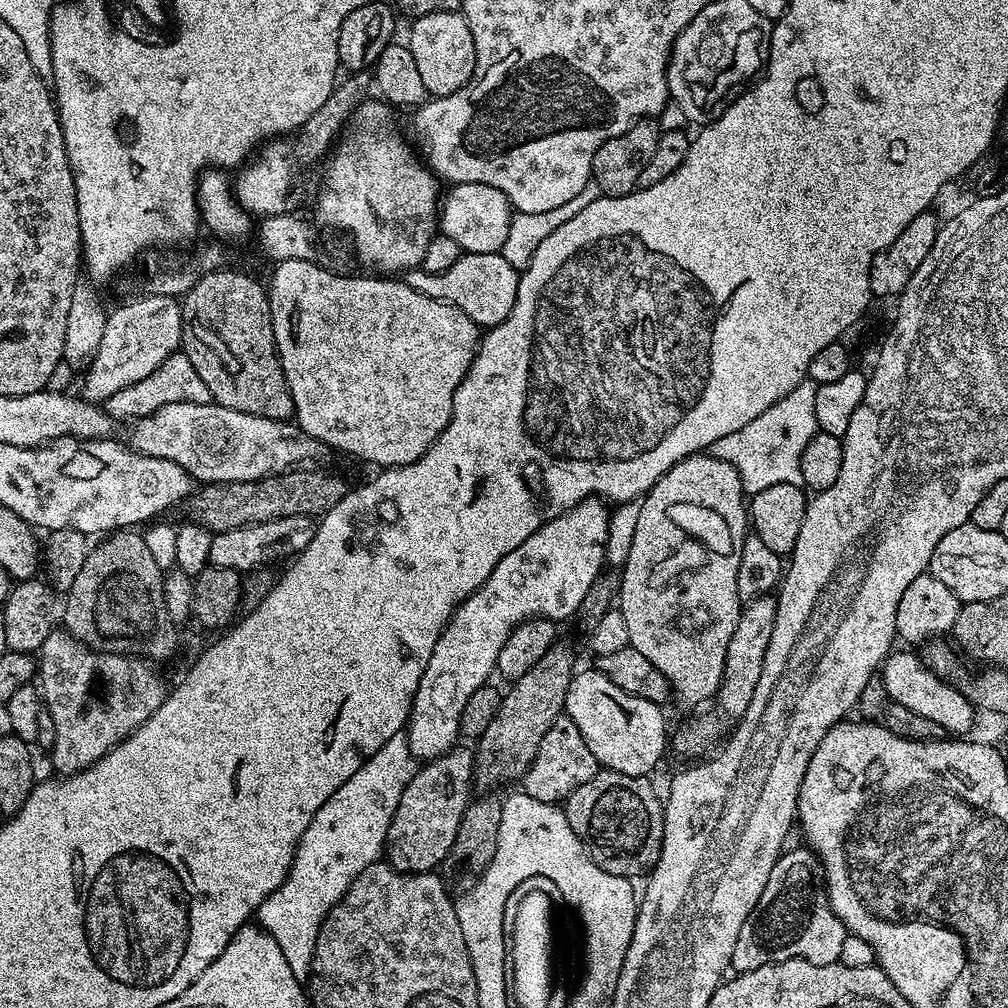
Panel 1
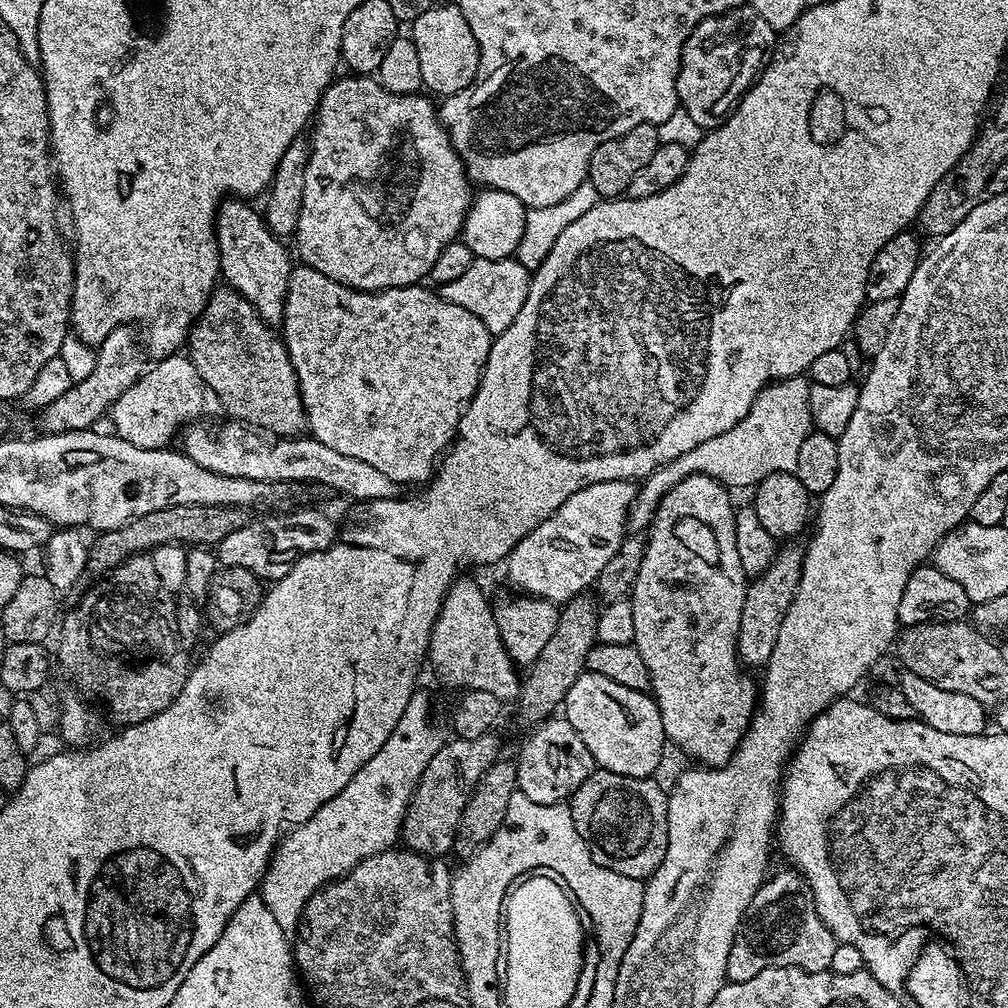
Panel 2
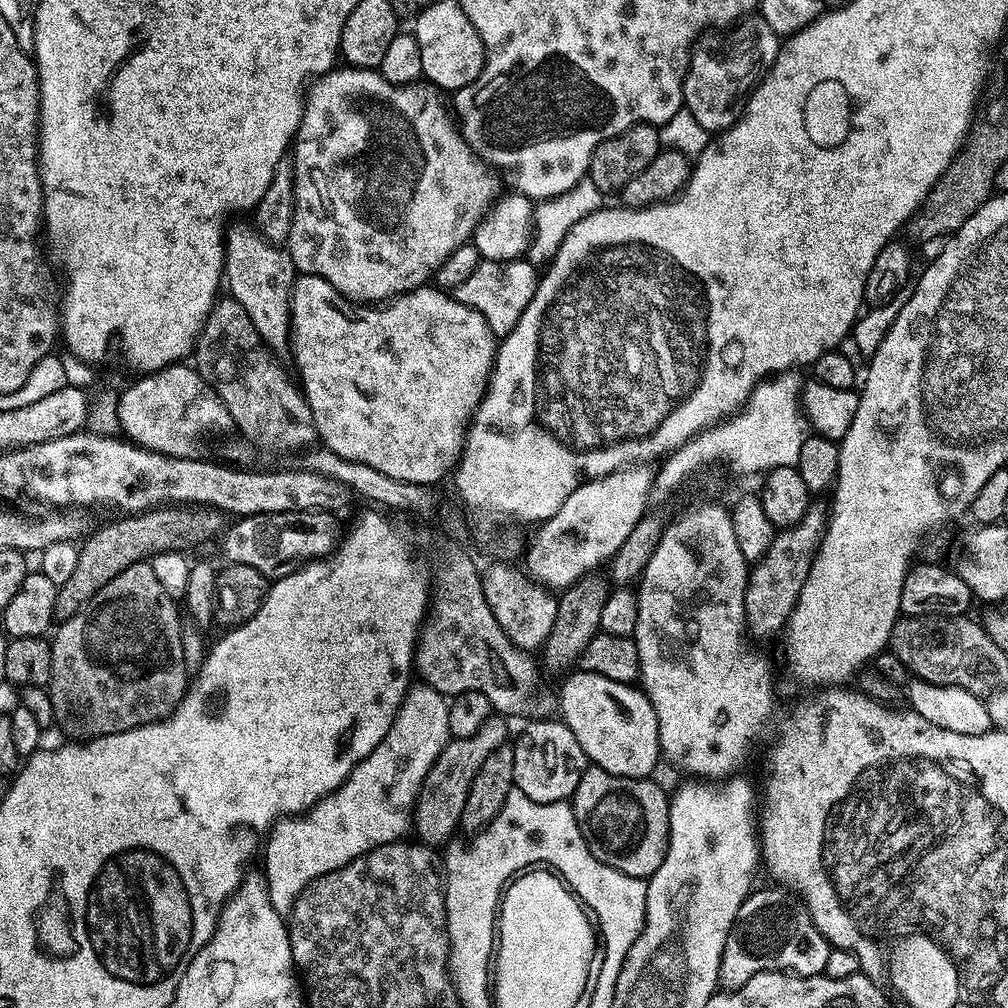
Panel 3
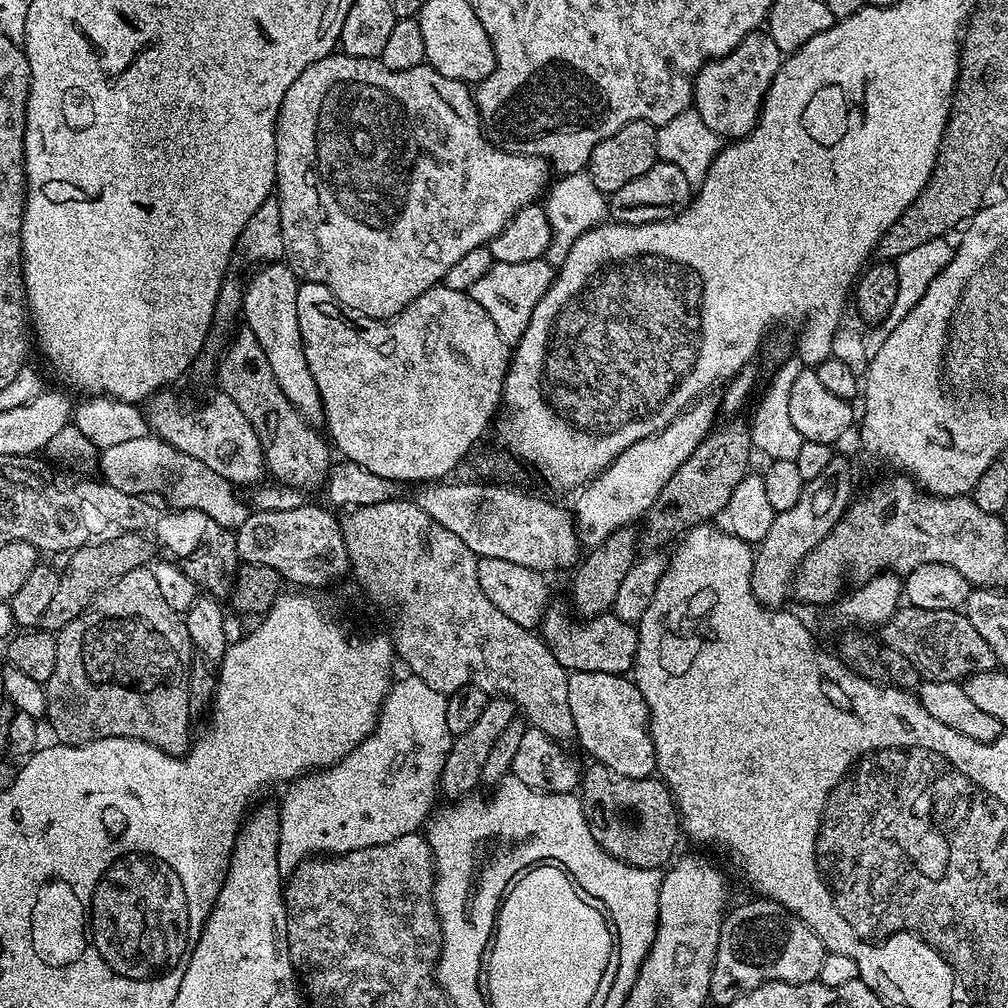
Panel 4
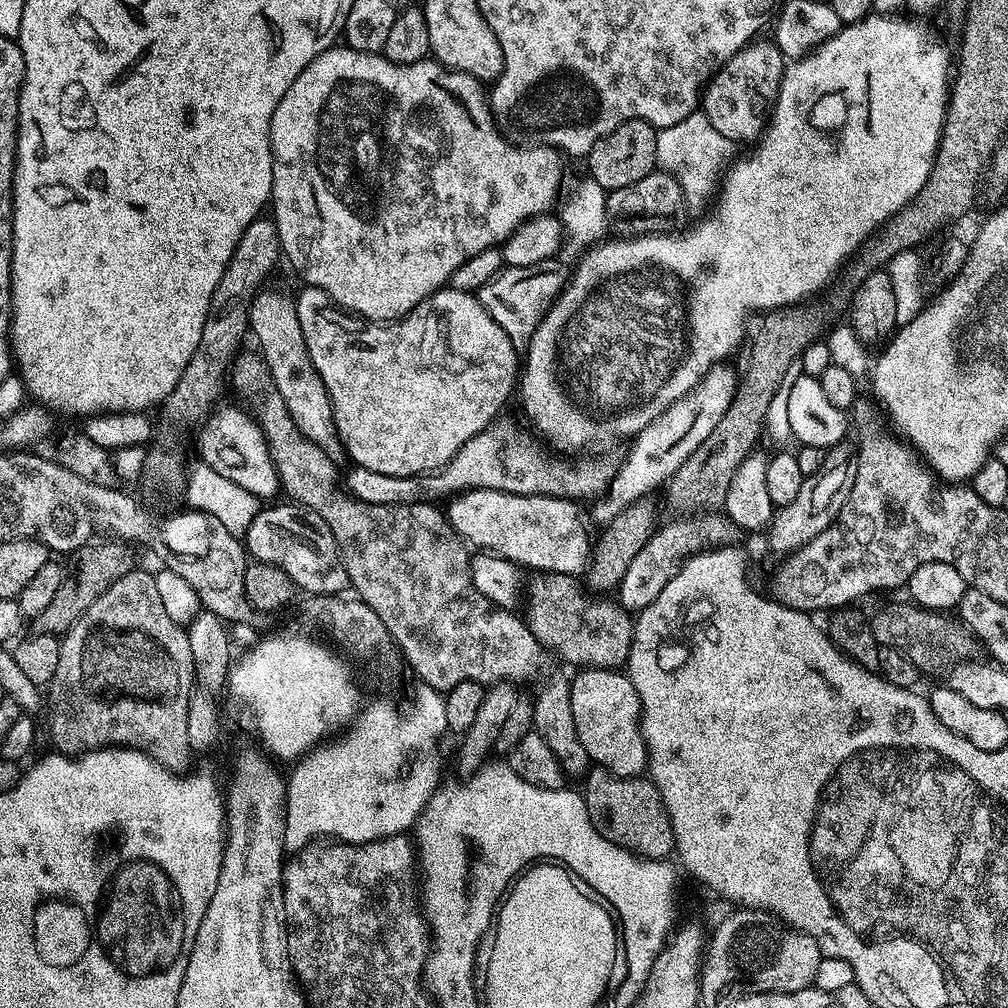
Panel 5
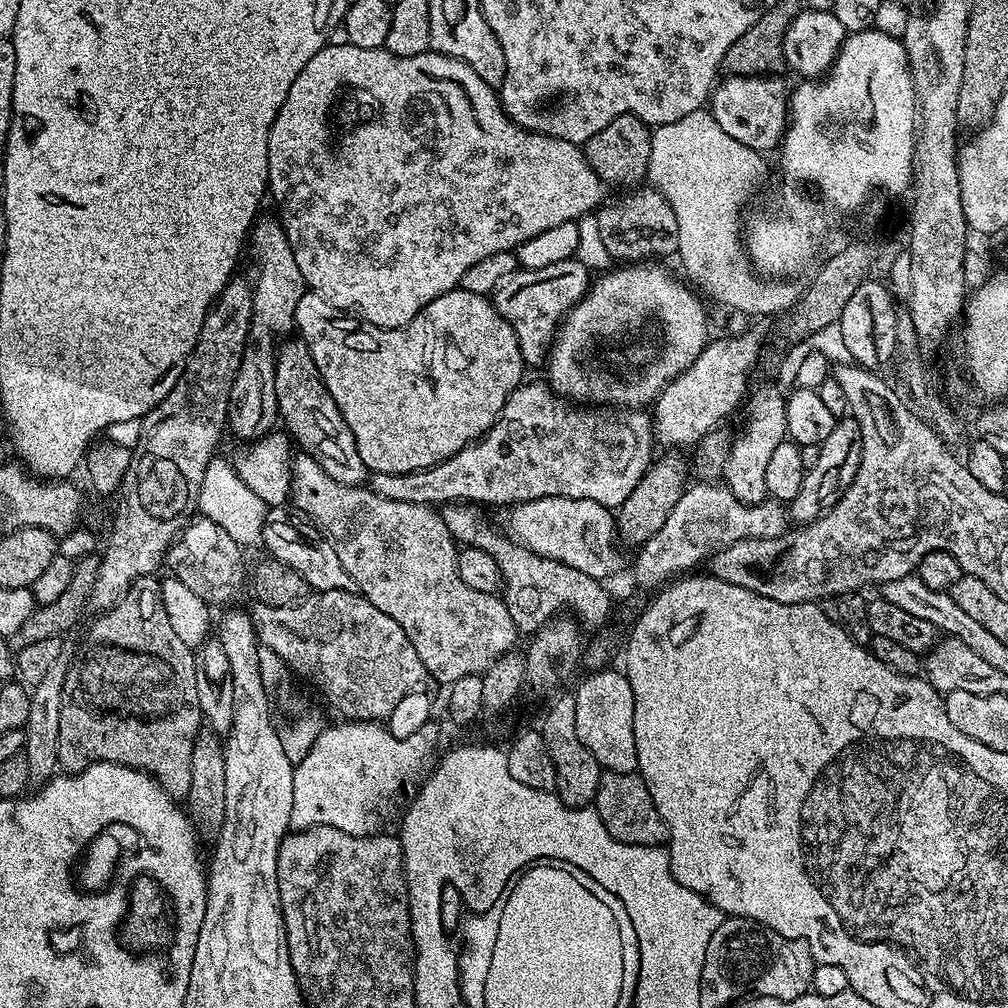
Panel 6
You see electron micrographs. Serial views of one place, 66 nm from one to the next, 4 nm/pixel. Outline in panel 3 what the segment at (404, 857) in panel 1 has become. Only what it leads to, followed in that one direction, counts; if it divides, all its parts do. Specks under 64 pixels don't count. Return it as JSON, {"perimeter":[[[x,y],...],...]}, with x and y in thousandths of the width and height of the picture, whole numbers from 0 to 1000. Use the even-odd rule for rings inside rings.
{"perimeter":[[[489,708],[478,720],[474,720],[474,728],[457,734],[445,733],[444,739],[435,748],[427,768],[423,768],[421,778],[417,781],[417,792],[411,803],[411,825],[414,825],[416,836],[426,839],[438,839],[445,836],[447,827],[455,822],[456,809],[462,800],[462,792],[466,788],[466,780],[470,776],[470,768],[504,733],[505,715],[499,709]]]}

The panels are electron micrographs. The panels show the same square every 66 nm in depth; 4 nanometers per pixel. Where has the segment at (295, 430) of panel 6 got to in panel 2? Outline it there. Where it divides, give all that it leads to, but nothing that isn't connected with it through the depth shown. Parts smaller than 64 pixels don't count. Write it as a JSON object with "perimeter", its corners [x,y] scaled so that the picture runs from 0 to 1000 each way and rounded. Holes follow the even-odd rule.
{"perimeter":[[[223,196],[218,202],[218,205],[214,208],[214,243],[216,244],[216,248],[218,249],[218,274],[221,275],[223,278],[225,285],[230,286],[236,292],[240,292],[244,295],[248,301],[252,304],[252,308],[254,311],[262,316],[263,321],[267,323],[278,323],[281,322],[282,319],[282,297],[284,296],[284,292],[286,291],[286,280],[290,277],[290,268],[292,265],[292,258],[291,255],[288,253],[286,255],[286,250],[284,247],[281,246],[279,239],[276,237],[275,234],[272,233],[271,230],[262,222],[262,215],[259,213],[257,209],[254,210],[252,207],[249,206],[249,201],[243,200],[241,197],[238,196]]]}

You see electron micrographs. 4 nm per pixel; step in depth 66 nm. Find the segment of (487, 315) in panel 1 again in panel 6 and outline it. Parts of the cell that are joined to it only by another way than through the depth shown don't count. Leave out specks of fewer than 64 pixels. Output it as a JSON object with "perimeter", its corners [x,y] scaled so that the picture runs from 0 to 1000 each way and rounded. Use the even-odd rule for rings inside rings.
{"perimeter":[[[570,256],[550,260],[550,264],[538,264],[538,268],[516,266],[492,283],[486,294],[488,303],[502,319],[506,319],[521,362],[539,362],[543,358],[544,346],[561,313],[570,302],[574,302],[584,285],[585,268]]]}

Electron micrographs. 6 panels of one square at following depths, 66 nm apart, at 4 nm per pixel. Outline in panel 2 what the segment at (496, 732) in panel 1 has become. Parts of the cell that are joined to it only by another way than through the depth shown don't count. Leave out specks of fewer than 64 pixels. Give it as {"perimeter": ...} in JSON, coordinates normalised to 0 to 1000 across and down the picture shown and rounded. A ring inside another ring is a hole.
{"perimeter":[[[587,589],[573,590],[556,603],[550,630],[546,637],[542,637],[538,649],[534,649],[534,653],[523,664],[524,671],[522,667],[516,682],[514,699],[522,713],[527,716],[543,714],[551,707],[548,706],[551,702],[553,705],[559,699],[565,681],[569,681],[576,667],[580,666],[581,649],[585,649],[587,642],[593,638],[591,626],[594,612],[593,595]]]}

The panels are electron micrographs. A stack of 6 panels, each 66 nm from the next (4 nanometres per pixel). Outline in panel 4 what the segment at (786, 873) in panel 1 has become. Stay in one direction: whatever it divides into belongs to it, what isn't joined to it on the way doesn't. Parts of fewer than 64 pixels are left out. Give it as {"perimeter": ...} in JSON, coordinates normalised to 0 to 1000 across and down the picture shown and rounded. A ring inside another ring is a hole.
{"perimeter":[[[749,891],[743,897],[730,901],[721,906],[718,916],[714,918],[712,942],[708,950],[708,958],[704,966],[702,986],[708,997],[720,998],[728,994],[738,985],[748,982],[757,976],[771,972],[781,976],[804,976],[813,969],[815,954],[819,947],[817,936],[791,909],[779,907],[778,900],[761,891]]]}

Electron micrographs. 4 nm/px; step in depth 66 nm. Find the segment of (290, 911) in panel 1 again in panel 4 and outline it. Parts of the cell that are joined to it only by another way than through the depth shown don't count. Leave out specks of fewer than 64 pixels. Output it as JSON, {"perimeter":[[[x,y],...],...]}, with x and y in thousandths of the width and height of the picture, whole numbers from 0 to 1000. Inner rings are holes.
{"perimeter":[[[408,669],[402,670],[402,675],[394,674],[385,685],[385,691],[381,694],[377,702],[377,709],[373,712],[373,721],[369,727],[356,738],[347,748],[343,748],[334,758],[327,758],[324,762],[311,764],[291,775],[289,775],[286,787],[282,790],[282,798],[277,799],[278,803],[278,826],[276,827],[276,863],[279,870],[289,869],[301,853],[316,850],[318,847],[336,847],[338,845],[350,845],[350,843],[359,843],[372,837],[382,837],[391,835],[391,831],[402,829],[408,825],[414,824],[426,813],[430,805],[431,797],[429,793],[435,790],[435,779],[437,769],[440,763],[440,757],[444,751],[446,741],[446,731],[442,724],[442,690],[441,688],[431,685],[419,677],[419,673]]]}

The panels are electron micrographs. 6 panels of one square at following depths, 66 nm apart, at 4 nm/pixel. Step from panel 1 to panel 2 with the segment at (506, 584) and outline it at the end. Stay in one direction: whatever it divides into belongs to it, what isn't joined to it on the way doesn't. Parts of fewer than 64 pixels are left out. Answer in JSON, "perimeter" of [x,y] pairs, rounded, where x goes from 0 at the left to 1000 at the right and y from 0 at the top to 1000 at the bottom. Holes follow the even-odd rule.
{"perimeter":[[[626,476],[589,478],[565,490],[546,514],[542,514],[526,530],[508,543],[502,554],[504,575],[509,584],[525,591],[537,591],[559,601],[590,580],[601,558],[613,550],[613,542],[621,534],[623,509],[631,499],[633,484]]]}

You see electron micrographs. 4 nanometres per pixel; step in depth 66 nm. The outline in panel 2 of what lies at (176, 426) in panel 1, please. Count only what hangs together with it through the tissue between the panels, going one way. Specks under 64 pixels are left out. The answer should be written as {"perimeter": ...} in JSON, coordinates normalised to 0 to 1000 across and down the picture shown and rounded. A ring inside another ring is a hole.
{"perimeter":[[[198,415],[186,422],[181,429],[181,446],[192,454],[196,462],[204,462],[204,466],[249,476],[308,476],[312,480],[322,480],[341,492],[350,492],[350,497],[353,498],[392,496],[398,491],[398,481],[383,474],[383,470],[377,469],[372,462],[355,458],[355,454],[347,454],[344,450],[335,450],[335,446],[315,438],[309,432],[271,435],[229,415],[222,415],[219,421],[213,421],[214,419],[210,415]]]}

